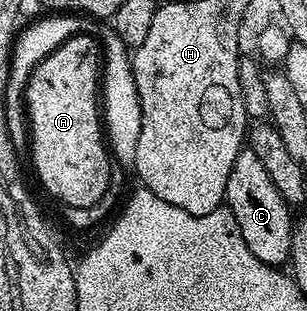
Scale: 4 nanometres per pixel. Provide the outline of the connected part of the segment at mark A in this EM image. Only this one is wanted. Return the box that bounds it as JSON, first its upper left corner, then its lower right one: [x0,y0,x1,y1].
[23,34,111,208]

